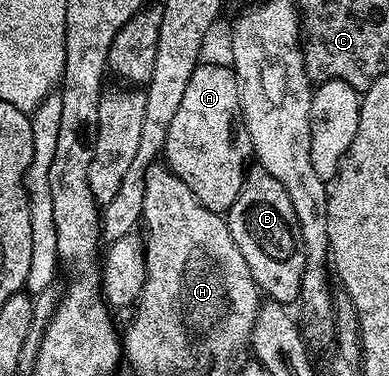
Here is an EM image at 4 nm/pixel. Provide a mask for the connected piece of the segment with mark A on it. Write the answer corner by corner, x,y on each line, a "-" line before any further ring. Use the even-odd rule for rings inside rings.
198,64
187,83
187,91
183,91
183,103
179,103
179,111
175,111
175,120
167,130
163,161
211,212
224,214
235,203
245,181
251,150
241,114
239,83
228,64

